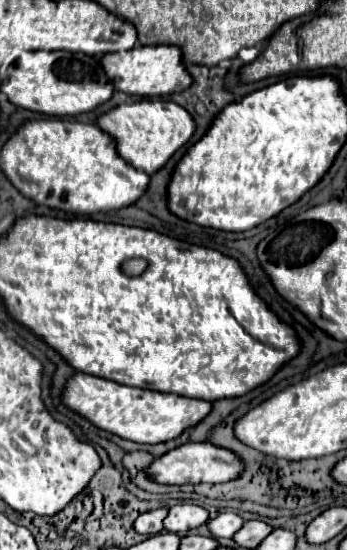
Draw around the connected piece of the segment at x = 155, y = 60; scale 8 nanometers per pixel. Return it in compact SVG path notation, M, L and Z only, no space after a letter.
M137 45L129 51L105 55L101 65L109 75L109 81L113 83L113 87L127 95L165 97L165 95L181 93L183 89L189 89L193 85L193 77L183 65L183 53L175 45L153 45L153 47Z

